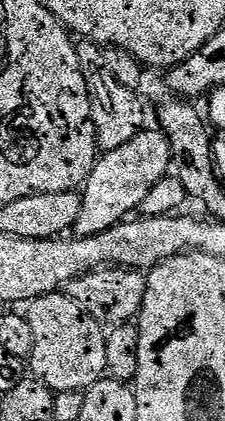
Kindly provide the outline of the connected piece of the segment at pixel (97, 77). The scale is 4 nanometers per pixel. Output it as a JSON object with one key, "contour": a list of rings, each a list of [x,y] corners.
{"contour":[[[85,40],[77,46],[79,64],[89,89],[89,98],[93,102],[91,112],[97,133],[97,149],[101,152],[123,148],[123,144],[127,144],[132,137],[145,130],[147,126],[144,104],[136,98],[138,95],[134,91],[128,90],[123,84],[119,84],[118,80],[115,80],[115,76],[107,68],[104,54],[105,50],[96,42]]]}

